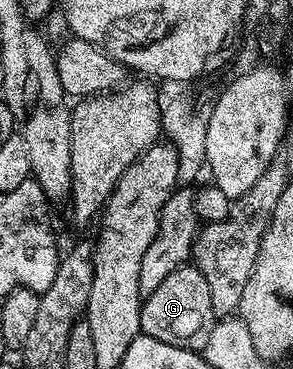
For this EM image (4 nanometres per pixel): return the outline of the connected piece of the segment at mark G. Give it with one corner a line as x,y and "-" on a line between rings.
196,265
181,266
175,272
171,272
171,276
167,276
167,280
163,280
159,288
155,288
155,292
144,295
141,303
141,333
155,340
163,340
163,344
171,344
184,350
204,351
207,336
215,321
213,302
215,302
215,295
211,292
207,280
197,271

